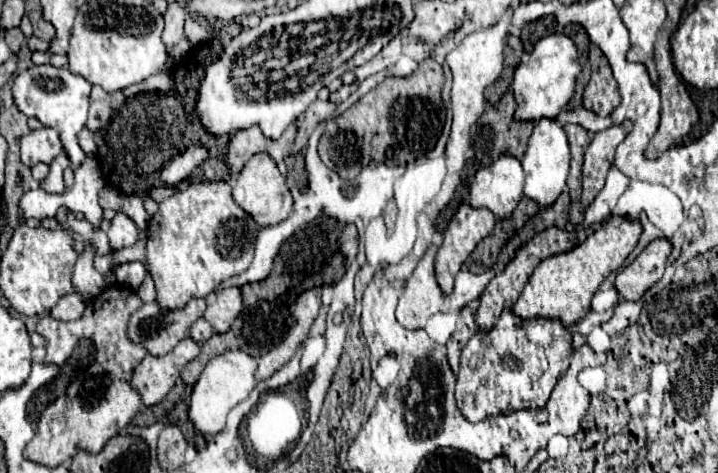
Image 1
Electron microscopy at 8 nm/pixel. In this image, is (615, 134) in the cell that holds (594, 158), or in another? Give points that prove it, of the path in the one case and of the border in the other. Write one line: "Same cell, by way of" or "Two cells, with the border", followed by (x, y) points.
Same cell, by way of (601, 143)

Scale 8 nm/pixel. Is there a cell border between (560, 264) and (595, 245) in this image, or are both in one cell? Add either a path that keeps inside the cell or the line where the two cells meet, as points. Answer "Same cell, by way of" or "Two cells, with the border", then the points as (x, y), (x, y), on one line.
Same cell, by way of (572, 259)

